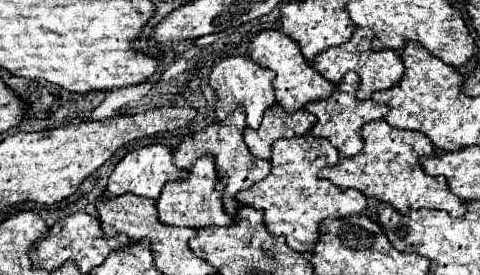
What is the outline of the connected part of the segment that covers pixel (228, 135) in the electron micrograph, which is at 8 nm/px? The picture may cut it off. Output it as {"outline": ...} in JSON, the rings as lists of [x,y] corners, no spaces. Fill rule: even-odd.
{"outline":[[[238,107],[234,113],[228,115],[228,119],[224,119],[220,123],[210,123],[202,131],[184,137],[182,143],[174,149],[174,163],[180,169],[190,169],[192,163],[202,155],[214,155],[216,165],[218,165],[218,175],[220,175],[220,179],[224,179],[224,195],[222,195],[224,209],[230,217],[234,217],[236,209],[238,209],[236,199],[234,199],[236,193],[242,189],[248,189],[252,183],[264,179],[264,175],[268,175],[268,171],[270,171],[270,163],[266,159],[258,159],[248,151],[248,147],[242,139],[244,127],[246,127],[246,113],[244,113],[244,107]]]}

